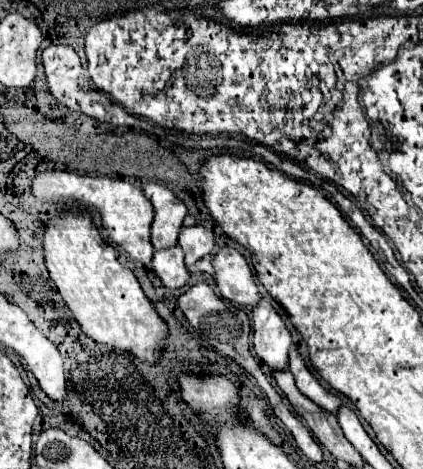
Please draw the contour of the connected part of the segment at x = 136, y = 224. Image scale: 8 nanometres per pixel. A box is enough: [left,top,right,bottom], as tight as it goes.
[30,171,152,267]

